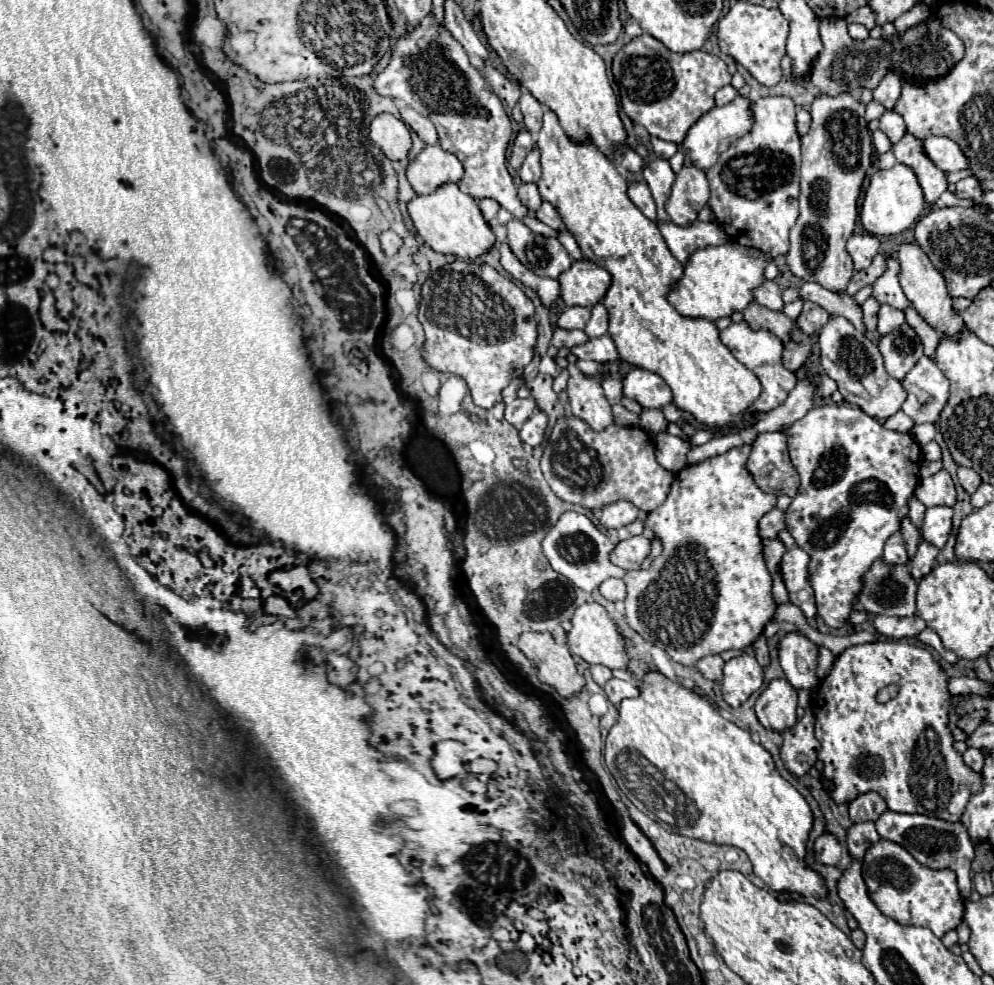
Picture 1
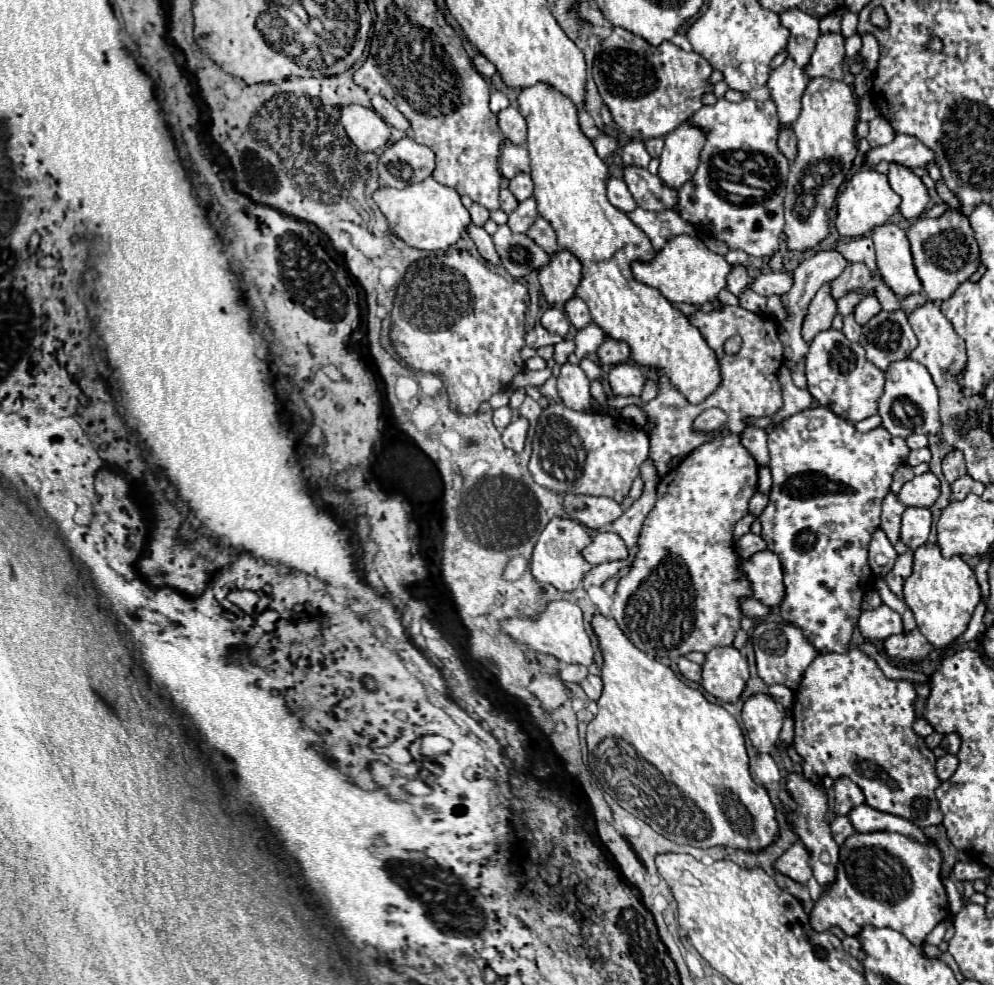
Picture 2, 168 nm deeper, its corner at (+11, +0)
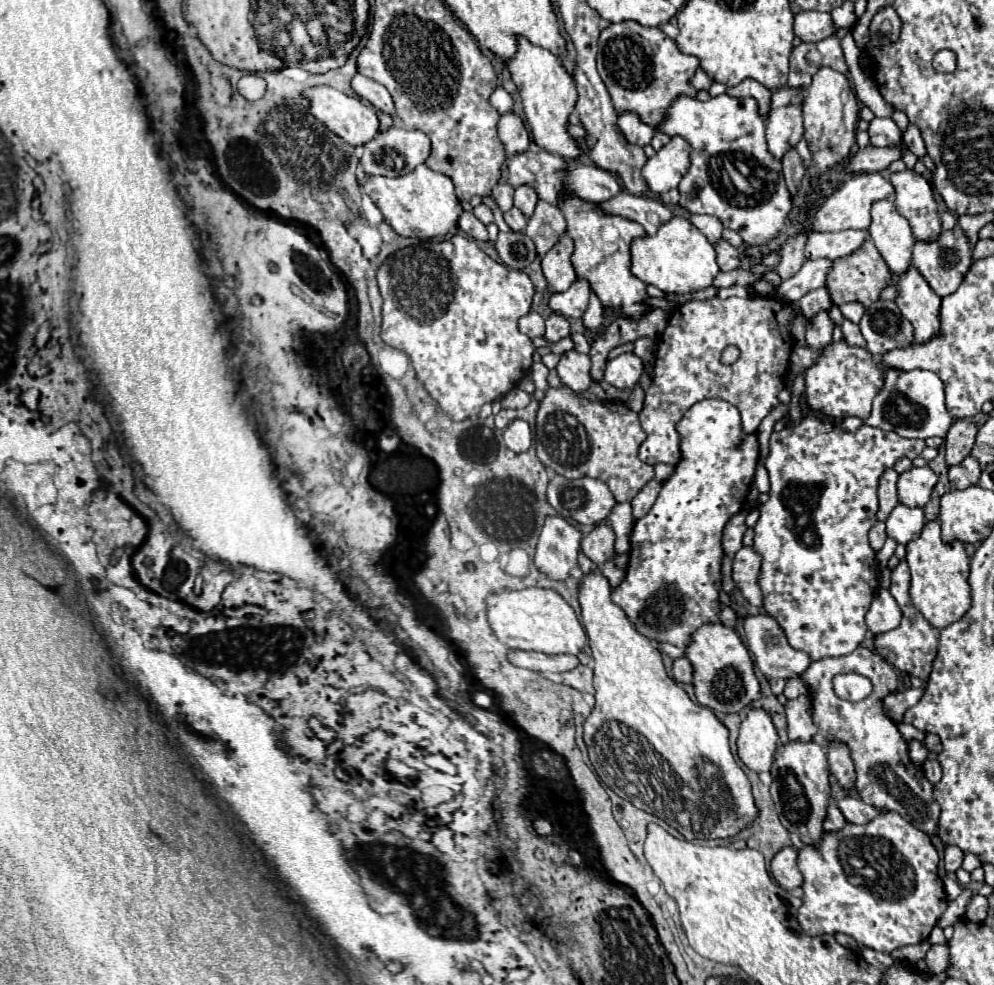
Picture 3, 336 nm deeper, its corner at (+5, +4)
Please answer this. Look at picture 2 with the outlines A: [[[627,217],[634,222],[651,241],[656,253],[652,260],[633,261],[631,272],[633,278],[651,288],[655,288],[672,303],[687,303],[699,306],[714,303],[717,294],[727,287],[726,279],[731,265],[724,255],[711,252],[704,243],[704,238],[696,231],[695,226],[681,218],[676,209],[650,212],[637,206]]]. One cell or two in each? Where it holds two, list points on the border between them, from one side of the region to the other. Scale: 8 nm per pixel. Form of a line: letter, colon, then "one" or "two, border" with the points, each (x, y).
A: two, border (699, 236), (680, 233), (656, 251)

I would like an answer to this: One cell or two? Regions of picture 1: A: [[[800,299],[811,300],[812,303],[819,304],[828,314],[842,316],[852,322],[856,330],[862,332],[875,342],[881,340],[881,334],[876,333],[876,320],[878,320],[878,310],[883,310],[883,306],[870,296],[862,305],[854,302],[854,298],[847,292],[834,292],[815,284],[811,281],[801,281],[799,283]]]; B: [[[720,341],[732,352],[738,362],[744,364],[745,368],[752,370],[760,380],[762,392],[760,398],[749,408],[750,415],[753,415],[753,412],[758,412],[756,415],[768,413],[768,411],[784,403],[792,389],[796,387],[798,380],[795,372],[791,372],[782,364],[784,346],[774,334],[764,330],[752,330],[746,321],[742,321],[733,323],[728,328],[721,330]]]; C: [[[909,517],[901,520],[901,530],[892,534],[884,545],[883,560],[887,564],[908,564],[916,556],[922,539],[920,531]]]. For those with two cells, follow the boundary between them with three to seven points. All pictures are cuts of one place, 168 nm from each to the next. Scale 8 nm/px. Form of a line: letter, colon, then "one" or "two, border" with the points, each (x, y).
A: two, border (861, 305), (863, 323), (872, 333), (876, 333)
B: one
C: two, border (900, 531), (905, 546), (909, 560)

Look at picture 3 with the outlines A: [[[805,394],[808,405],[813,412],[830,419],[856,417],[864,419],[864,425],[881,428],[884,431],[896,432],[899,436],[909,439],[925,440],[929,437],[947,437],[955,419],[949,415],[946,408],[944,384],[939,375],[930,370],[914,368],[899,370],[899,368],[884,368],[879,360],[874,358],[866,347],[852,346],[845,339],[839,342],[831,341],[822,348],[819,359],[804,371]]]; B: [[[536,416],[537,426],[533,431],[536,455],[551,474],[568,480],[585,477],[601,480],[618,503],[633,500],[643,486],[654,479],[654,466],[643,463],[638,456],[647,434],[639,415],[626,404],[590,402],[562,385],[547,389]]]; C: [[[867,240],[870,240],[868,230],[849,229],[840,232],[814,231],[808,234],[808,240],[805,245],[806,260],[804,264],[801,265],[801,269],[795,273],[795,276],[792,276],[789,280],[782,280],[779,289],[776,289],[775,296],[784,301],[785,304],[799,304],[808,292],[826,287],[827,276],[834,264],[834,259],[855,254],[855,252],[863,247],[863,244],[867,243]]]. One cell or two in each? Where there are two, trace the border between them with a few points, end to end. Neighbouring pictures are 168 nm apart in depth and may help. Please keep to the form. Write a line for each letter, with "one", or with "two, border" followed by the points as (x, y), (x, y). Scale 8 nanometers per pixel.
A: two, border (885, 368), (883, 384), (872, 398), (870, 413), (865, 419)
B: one
C: two, border (806, 259), (818, 257), (833, 259)

